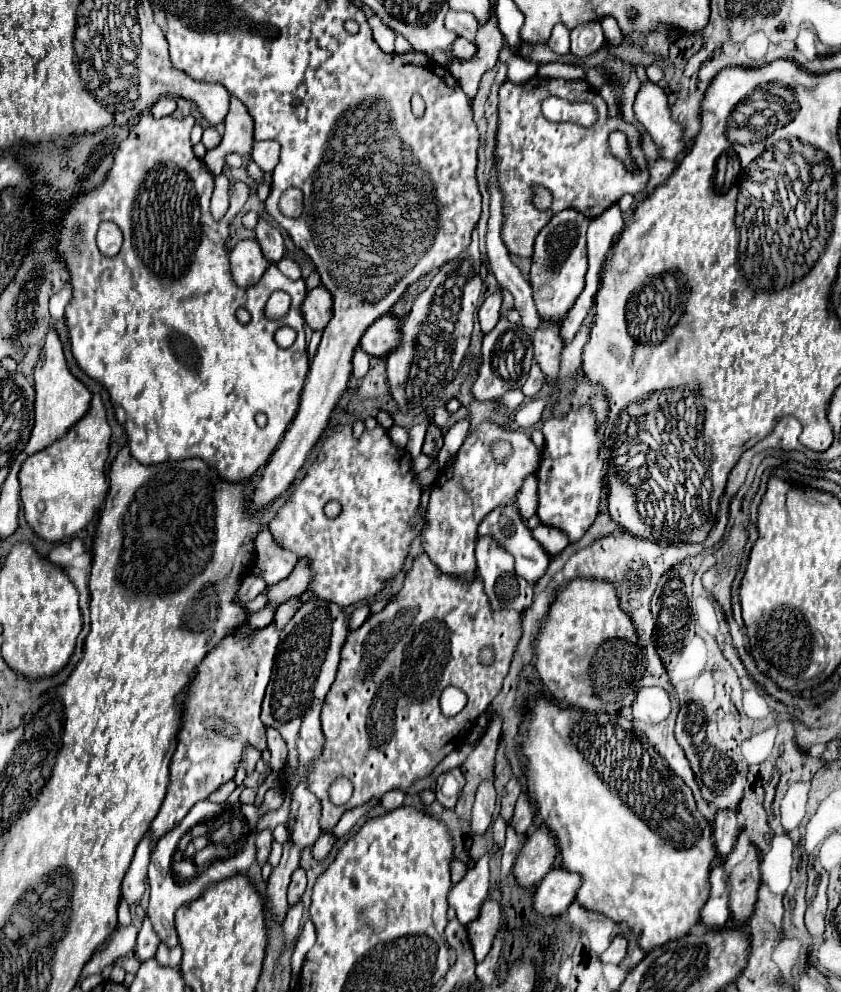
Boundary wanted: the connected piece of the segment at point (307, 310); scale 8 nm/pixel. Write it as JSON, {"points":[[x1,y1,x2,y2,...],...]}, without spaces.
{"points":[[318,285,316,289,306,293,306,299,302,303,302,313,306,317,306,323,316,331,324,329,332,317,332,295,324,285]]}

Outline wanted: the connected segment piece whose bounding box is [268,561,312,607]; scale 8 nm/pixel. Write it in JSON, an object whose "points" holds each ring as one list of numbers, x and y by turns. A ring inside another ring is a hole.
{"points":[[300,561,294,567,294,571,282,583,270,587,270,591,268,591,268,603,278,607,282,601,286,601,286,599,290,599,294,595,302,595,308,589,310,579,312,579,312,575,310,575,310,563]]}

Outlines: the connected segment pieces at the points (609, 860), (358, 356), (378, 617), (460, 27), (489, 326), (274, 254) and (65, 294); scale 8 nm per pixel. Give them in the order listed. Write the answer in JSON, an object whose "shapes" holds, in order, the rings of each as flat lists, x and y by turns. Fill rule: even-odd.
{"shapes":[[[538,699,536,707,534,707,534,701,530,703,530,709,524,717,520,733,528,733,528,737,522,741,522,753,528,759,526,787,530,791,530,797,538,805,538,813,542,815,544,823,552,829,552,833,560,841,562,863,566,865,568,871,582,875,582,887,576,893,576,901,590,911,598,911,598,913,606,915,612,921,626,923,632,929,632,933,638,937,638,945,642,947,644,953,650,953,656,947,664,947,666,943,688,935,692,925,700,923,700,911,710,895,710,865,716,859,714,841,712,841,712,825,700,815,690,787,666,767,666,763,660,759,658,751,642,735,636,735,634,725,628,723,628,719,622,715,610,717,606,713,584,713,580,709,560,707,558,703,548,701,548,699]],[[358,347,356,353,354,353,354,373,352,373,356,379,360,379,360,377,366,375,366,371,368,371,368,361,370,361,370,357,368,357,366,353,362,353,360,347]],[[424,553,414,559,400,593,380,613,370,615,360,629,350,631,342,647,336,681,324,699,322,731,326,735,326,743,310,775,310,789,322,801,322,831,330,831,344,811,364,805,370,799,380,799,390,789,408,791,418,779,426,779,450,751,466,741,468,731,476,725,474,719,490,707,492,699,502,689,502,679,508,673,522,635,520,621,518,611,490,609,478,575,472,581,466,581,462,577,442,573],[486,647,494,651,492,663,482,663,480,659,482,649],[446,687,458,687,468,697,466,707,454,719,444,719,440,713,438,701],[340,775,346,775,354,787,346,805,334,805,328,797,330,785]],[[448,11,446,19,444,19,444,25,446,25,446,29,450,29,456,35,460,35,460,37,464,37,464,39,474,43,476,33,478,33,478,23,476,23,472,13,466,13,466,11]],[[496,291,494,295,486,297,486,301,482,303,480,311,478,311,478,319,480,319,480,327,482,327,482,333,490,333,498,319,500,319,500,303,502,303,502,297,500,297,500,291]],[[260,217,260,221,258,221,258,225,256,225,256,237,258,237,260,245,262,245,264,255,266,255,272,263,276,263,276,261,280,261,280,259,284,257,284,239,282,239,280,231,274,229,274,227,272,227,266,219,262,219,262,217]],[[66,283,64,289,58,291,58,293,50,299,50,317,52,317,54,321,58,321,58,319,64,317,64,309,66,309,68,301,70,301,70,283]]]}

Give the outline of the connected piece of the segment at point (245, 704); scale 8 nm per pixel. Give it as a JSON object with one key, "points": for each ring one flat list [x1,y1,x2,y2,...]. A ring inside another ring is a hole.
{"points":[[270,623,250,639,236,641,228,637,200,663,186,697,182,697,186,711,178,735,178,749,170,763,168,793,150,827,154,839,160,839,166,831,176,827,198,801,208,799,212,791,234,777,242,755,242,743,250,741,260,751,266,749,266,729,260,721,260,703,272,675,274,651,280,643,280,635,282,629,276,623],[206,717,222,719,238,733,232,737,218,735,214,729,206,727]]}

